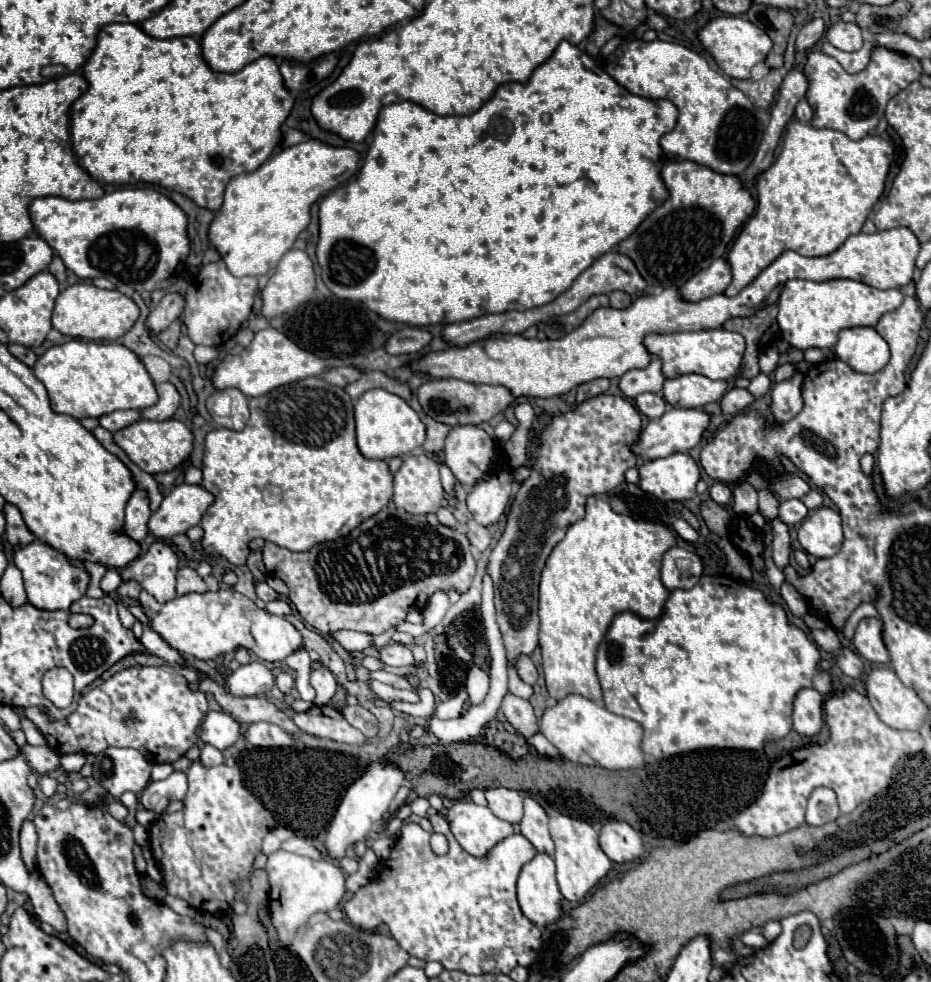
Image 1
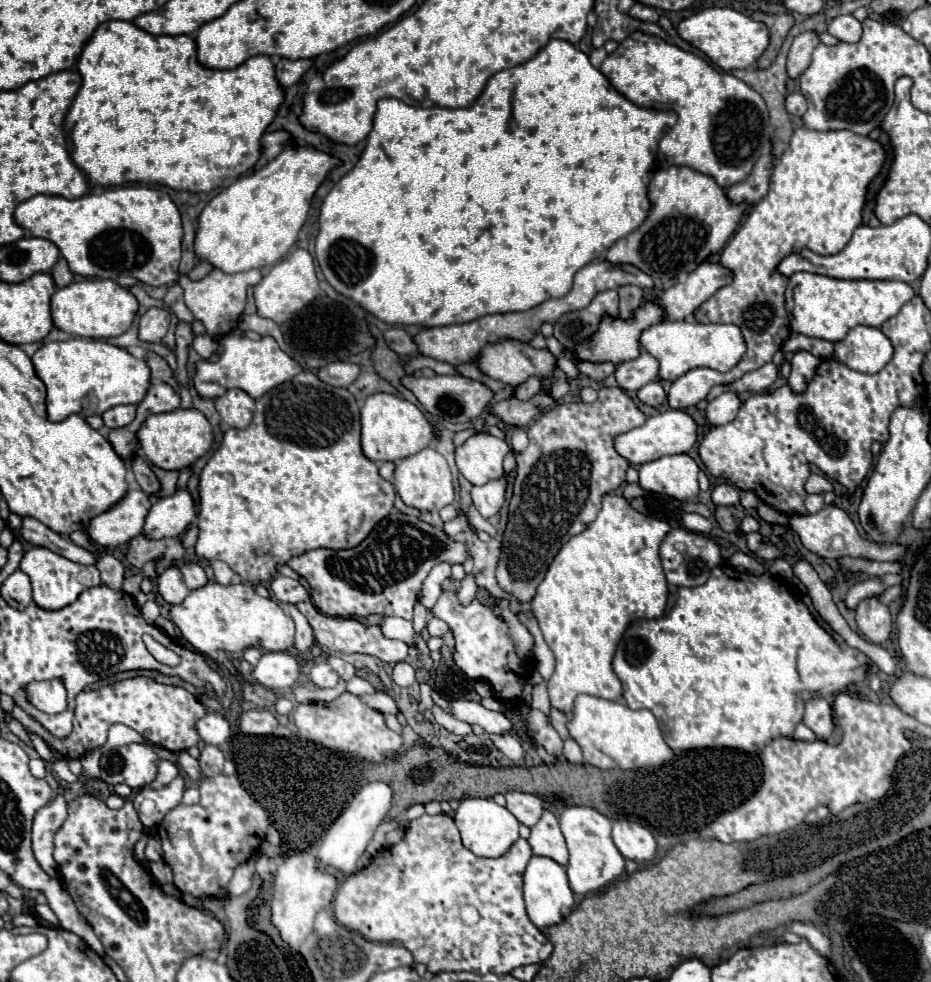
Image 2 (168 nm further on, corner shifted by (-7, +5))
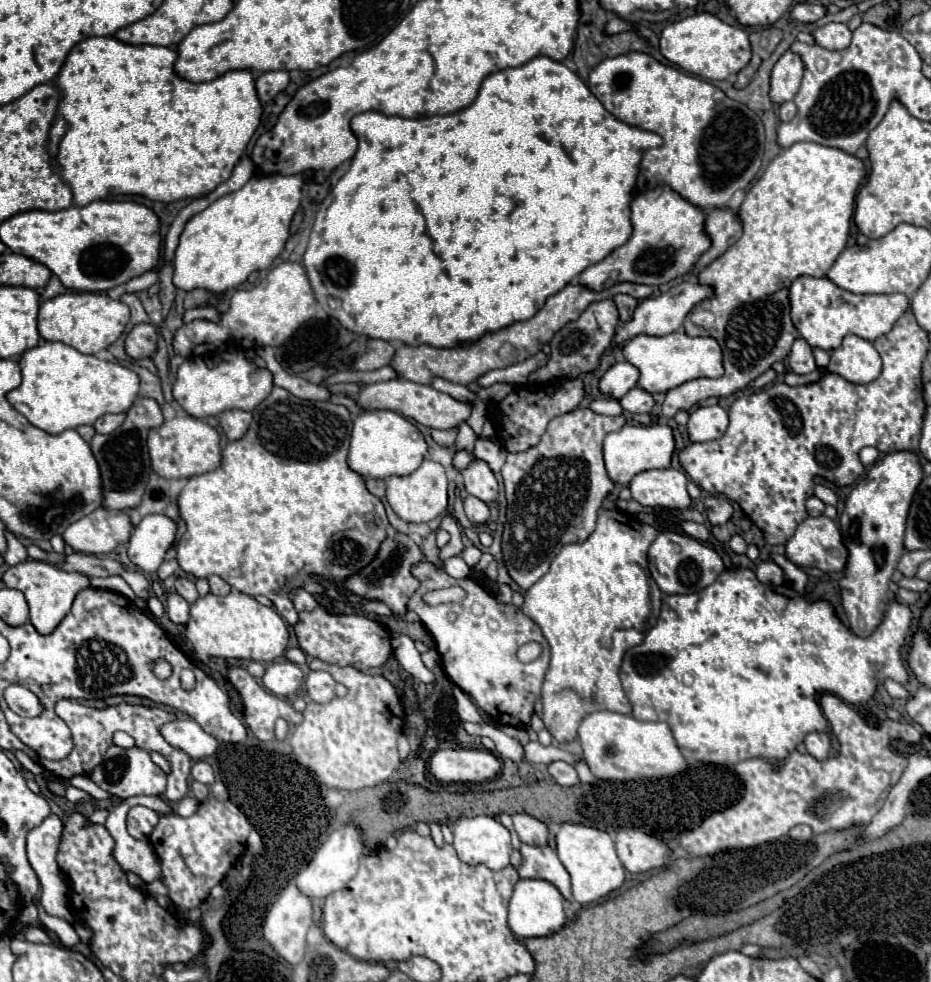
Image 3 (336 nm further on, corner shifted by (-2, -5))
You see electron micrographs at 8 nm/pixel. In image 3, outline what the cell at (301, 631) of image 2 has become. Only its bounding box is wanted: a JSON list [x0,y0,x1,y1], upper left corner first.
[177,388,387,626]

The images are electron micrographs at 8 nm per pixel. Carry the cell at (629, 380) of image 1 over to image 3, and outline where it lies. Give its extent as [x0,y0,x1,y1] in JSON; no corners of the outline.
[599,362,639,400]

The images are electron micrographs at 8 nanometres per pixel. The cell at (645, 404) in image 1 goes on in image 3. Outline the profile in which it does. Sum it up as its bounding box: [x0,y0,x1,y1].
[619,388,655,414]

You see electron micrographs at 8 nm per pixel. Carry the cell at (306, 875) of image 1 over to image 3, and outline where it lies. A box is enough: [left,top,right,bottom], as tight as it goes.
[263,884,313,964]

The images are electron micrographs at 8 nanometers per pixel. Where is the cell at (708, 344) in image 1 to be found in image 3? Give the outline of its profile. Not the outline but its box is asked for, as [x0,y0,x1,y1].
[623,332,723,394]

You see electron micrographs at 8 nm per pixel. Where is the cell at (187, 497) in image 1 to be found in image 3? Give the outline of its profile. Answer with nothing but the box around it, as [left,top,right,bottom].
[127,514,177,574]

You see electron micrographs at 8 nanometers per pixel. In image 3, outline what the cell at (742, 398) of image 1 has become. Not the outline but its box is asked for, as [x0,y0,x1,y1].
[687,406,729,442]

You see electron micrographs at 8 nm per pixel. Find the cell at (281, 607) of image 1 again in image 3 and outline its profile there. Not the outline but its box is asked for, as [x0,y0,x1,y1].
[295,606,391,670]

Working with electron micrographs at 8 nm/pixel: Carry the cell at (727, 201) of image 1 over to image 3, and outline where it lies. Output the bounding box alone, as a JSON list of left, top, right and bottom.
[577,186,707,292]

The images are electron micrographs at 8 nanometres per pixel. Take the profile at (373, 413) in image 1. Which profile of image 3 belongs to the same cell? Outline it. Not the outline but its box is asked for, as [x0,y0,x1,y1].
[347,410,425,480]

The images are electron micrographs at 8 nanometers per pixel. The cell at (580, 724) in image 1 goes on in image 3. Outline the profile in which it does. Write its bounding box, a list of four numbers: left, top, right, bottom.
[579,712,687,780]

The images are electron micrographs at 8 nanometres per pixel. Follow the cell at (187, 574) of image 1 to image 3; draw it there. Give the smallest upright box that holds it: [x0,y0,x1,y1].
[175,578,199,604]

